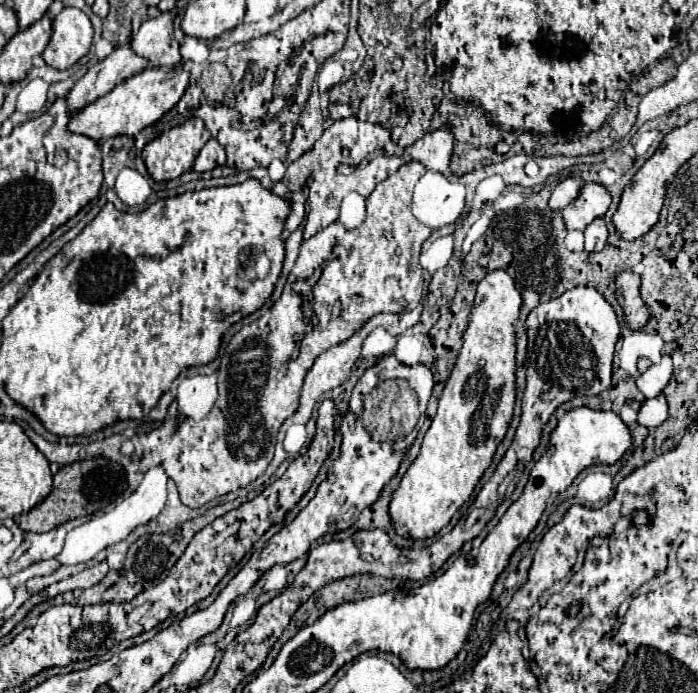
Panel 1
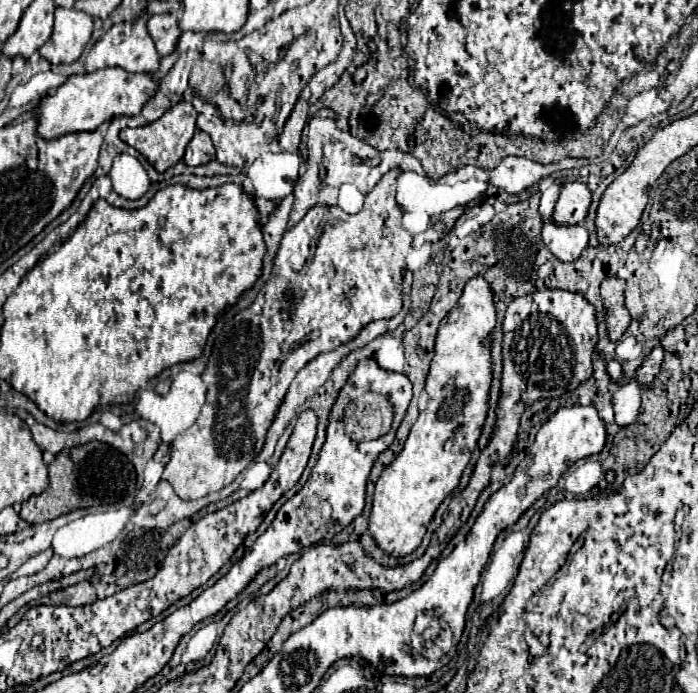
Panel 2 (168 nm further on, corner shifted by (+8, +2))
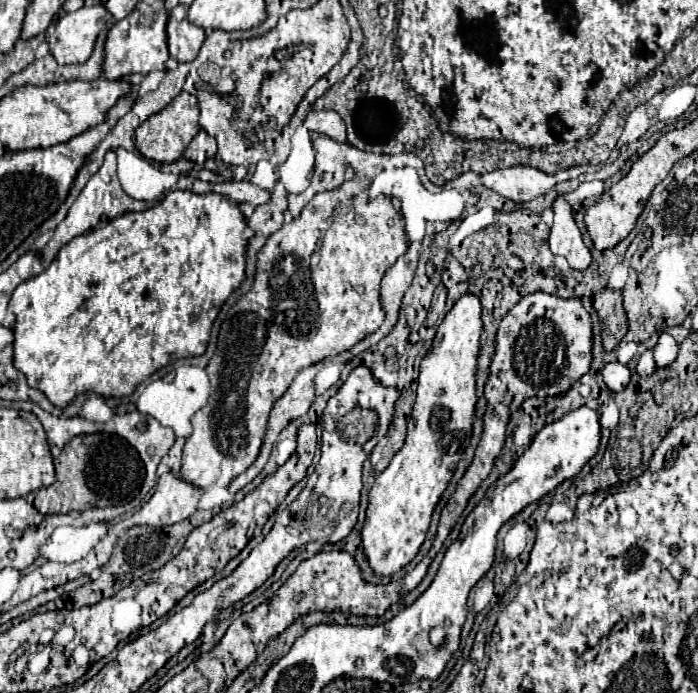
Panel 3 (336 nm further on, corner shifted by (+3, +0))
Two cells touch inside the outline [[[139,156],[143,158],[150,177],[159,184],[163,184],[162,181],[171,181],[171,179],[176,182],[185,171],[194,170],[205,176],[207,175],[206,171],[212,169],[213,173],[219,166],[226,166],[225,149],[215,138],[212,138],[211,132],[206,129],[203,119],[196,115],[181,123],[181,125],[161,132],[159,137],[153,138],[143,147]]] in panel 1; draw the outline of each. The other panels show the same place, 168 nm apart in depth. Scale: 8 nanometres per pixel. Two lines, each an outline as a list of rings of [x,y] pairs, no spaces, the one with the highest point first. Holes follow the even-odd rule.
[[[198,116],[187,119],[187,121],[161,132],[159,137],[153,138],[143,147],[139,156],[143,158],[144,164],[150,177],[163,184],[162,181],[176,182],[182,173],[192,170],[195,158],[201,151],[202,147],[212,138],[211,132],[205,127],[203,119]]]
[[[209,138],[195,158],[192,170],[205,176],[206,171],[212,169],[213,173],[222,165],[226,166],[226,151],[215,138]]]

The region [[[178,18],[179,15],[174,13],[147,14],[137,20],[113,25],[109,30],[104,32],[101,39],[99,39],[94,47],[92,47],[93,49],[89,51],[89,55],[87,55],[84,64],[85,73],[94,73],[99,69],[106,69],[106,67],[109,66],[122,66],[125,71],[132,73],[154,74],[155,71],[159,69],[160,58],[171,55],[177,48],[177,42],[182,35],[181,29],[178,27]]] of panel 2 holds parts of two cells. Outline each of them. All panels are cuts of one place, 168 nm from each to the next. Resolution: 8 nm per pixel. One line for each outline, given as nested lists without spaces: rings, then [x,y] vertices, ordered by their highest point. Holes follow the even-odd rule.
[[[174,13],[146,15],[146,29],[160,58],[171,55],[177,48],[182,35],[178,18],[179,15]]]
[[[146,15],[137,20],[113,25],[92,48],[85,59],[85,73],[94,73],[109,66],[122,66],[125,71],[132,73],[154,74],[159,69],[160,56],[146,29]]]

